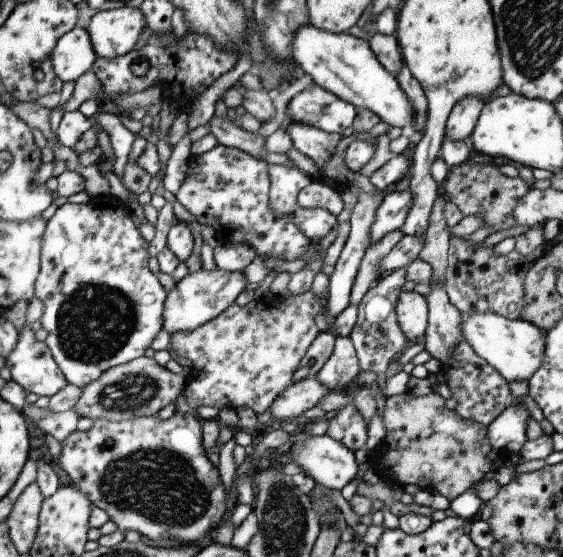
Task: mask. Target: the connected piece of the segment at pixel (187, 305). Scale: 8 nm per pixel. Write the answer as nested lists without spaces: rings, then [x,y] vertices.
[[[216,267],[214,270],[200,269],[176,282],[174,289],[167,294],[163,312],[163,328],[172,336],[178,331],[191,331],[217,317],[234,304],[240,292],[245,290],[248,280],[243,271],[226,272]]]

